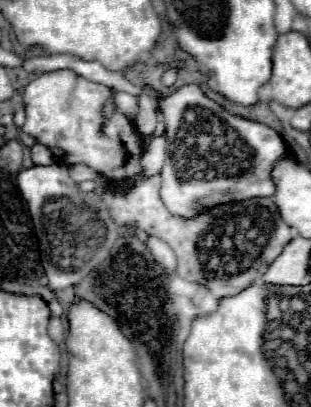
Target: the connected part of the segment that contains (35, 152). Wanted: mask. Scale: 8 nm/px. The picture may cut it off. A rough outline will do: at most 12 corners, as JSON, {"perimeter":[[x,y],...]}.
{"perimeter":[[41,143],[31,147],[33,165],[53,165],[51,151]]}

